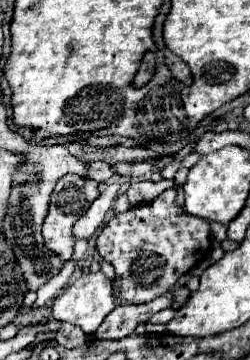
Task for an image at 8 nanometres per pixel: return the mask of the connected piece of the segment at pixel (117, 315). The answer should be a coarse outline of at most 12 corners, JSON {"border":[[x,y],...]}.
{"border":[[166,293],[146,305],[116,305],[94,335],[128,337],[170,307]]}

